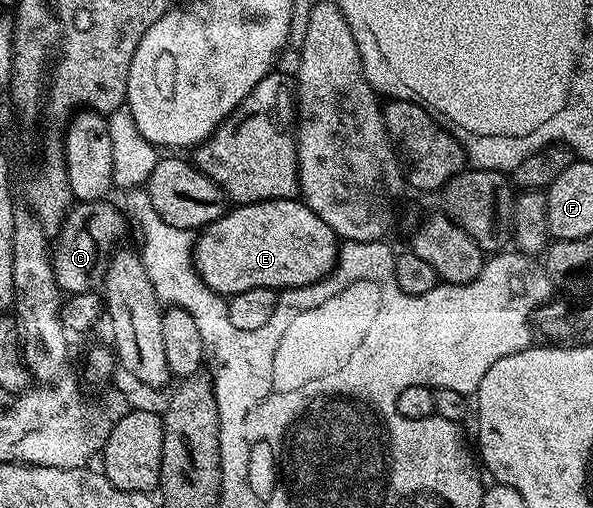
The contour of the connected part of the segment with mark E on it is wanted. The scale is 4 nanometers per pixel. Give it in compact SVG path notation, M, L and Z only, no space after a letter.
M295 199L292 201L257 201L251 205L238 205L231 208L220 219L216 219L211 225L207 225L205 229L197 234L192 250L194 259L194 270L198 272L198 278L214 293L220 293L223 297L229 299L235 297L240 291L252 291L252 287L264 287L275 291L285 291L288 289L299 289L305 285L311 285L317 281L321 281L323 277L330 276L334 271L335 264L338 259L338 251L340 248L339 238L334 236L332 227L328 227L328 223L324 223L324 219L320 219L320 215L316 215L316 211L312 211L306 206L305 201Z

